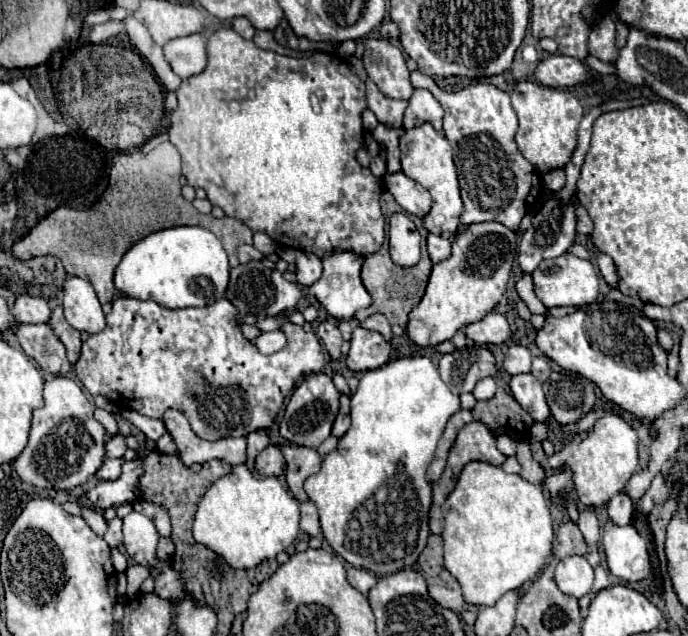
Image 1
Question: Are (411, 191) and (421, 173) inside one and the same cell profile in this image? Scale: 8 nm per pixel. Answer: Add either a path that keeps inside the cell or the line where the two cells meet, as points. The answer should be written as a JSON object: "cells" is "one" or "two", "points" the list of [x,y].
{"cells":"two","points":[[401,170],[410,179],[414,179],[416,183],[427,189],[431,195],[433,201],[431,211],[423,218]]}

